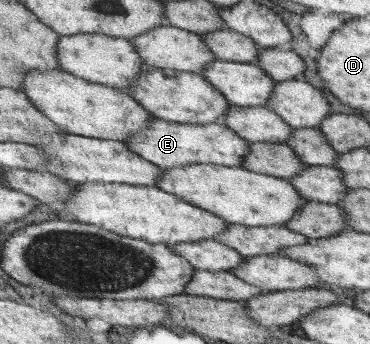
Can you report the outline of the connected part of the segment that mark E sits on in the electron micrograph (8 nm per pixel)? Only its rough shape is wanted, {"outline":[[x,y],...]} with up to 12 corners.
{"outline":[[155,118],[124,142],[161,169],[243,167],[251,143],[221,123]]}

